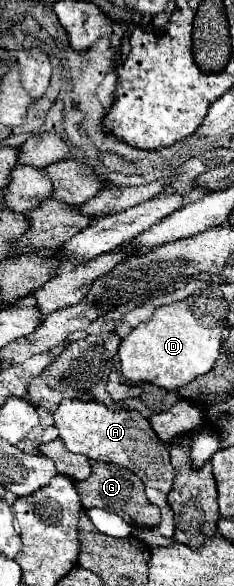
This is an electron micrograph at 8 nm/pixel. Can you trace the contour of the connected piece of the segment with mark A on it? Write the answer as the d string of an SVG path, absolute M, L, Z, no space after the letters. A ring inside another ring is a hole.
M64 399L60 401L54 413L54 425L60 429L60 439L72 453L86 455L92 461L114 463L138 475L144 483L148 501L158 505L162 511L162 521L154 531L158 531L164 537L174 535L174 513L168 505L168 493L172 489L174 469L170 465L168 445L158 439L146 417L142 417L138 411L112 411L98 401L82 403Z

